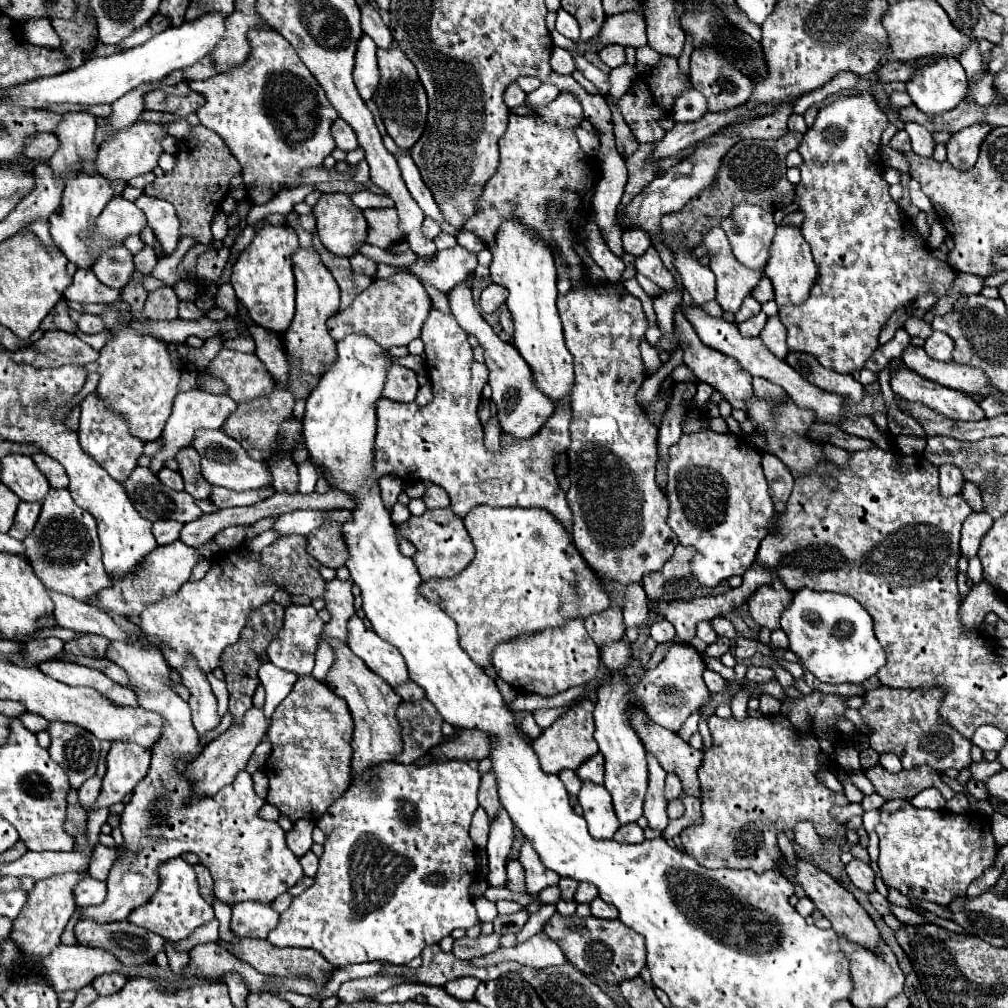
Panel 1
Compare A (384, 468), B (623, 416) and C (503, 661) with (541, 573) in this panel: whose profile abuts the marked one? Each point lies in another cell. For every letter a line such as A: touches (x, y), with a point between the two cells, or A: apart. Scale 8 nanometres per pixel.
A: touches (521, 506)
B: touches (591, 567)
C: touches (531, 632)

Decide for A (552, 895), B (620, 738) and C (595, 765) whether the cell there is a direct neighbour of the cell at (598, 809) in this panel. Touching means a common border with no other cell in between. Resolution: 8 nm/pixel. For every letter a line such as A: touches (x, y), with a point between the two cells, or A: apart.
A: apart
B: touches (612, 803)
C: touches (593, 782)

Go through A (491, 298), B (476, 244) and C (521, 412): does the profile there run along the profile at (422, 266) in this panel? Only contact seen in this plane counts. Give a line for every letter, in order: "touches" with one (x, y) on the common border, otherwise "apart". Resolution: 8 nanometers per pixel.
A: apart
B: touches (466, 249)
C: touches (454, 286)

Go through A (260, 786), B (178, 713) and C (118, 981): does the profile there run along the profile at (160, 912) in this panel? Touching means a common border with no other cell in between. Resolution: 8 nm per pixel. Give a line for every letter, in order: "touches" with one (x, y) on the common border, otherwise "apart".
A: apart
B: touches (157, 887)
C: apart

